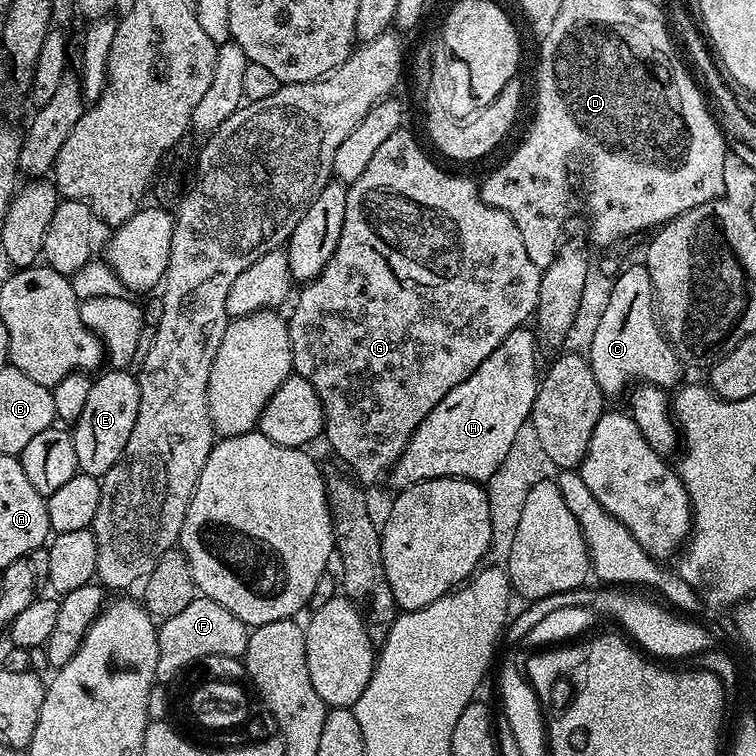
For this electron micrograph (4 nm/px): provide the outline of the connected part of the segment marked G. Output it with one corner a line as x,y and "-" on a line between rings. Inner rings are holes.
407,130
390,134
374,158
370,158
366,170
362,170
362,178
358,178
348,188
346,198
346,218
342,222
342,234
338,238
338,246
326,262
322,274
307,281
296,300
296,309
292,316
287,317
288,333
290,334
290,350
292,351
292,366
295,375
306,378
310,386
318,394
324,411
323,435
328,436
328,444
336,451
340,460
345,460
352,467
351,475
361,485
376,484
389,475
396,459
406,450
412,435
418,430
422,418
458,386
498,346
515,328
527,325
533,319
538,302
538,286
542,269
530,262
530,254
526,254
526,245
522,242
522,234
518,234
518,226
514,226
514,218
494,206
490,206
480,196
477,181
467,180
464,176
455,176
452,172
443,172
426,153
420,149
420,144

